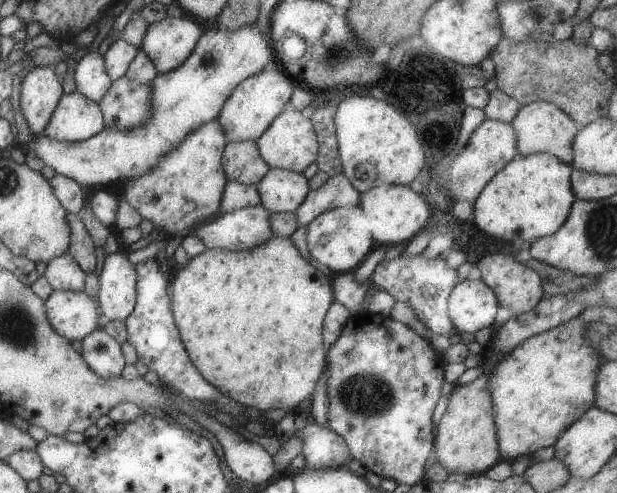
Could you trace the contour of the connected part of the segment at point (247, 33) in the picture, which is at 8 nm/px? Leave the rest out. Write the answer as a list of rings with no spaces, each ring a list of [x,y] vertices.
[[[256,24],[230,31],[208,30],[190,56],[168,74],[158,73],[149,84],[149,121],[128,130],[105,128],[82,142],[58,141],[47,135],[34,138],[34,152],[56,174],[76,180],[83,188],[96,189],[118,180],[149,173],[170,151],[203,124],[218,120],[226,100],[243,80],[277,63],[273,47]]]

